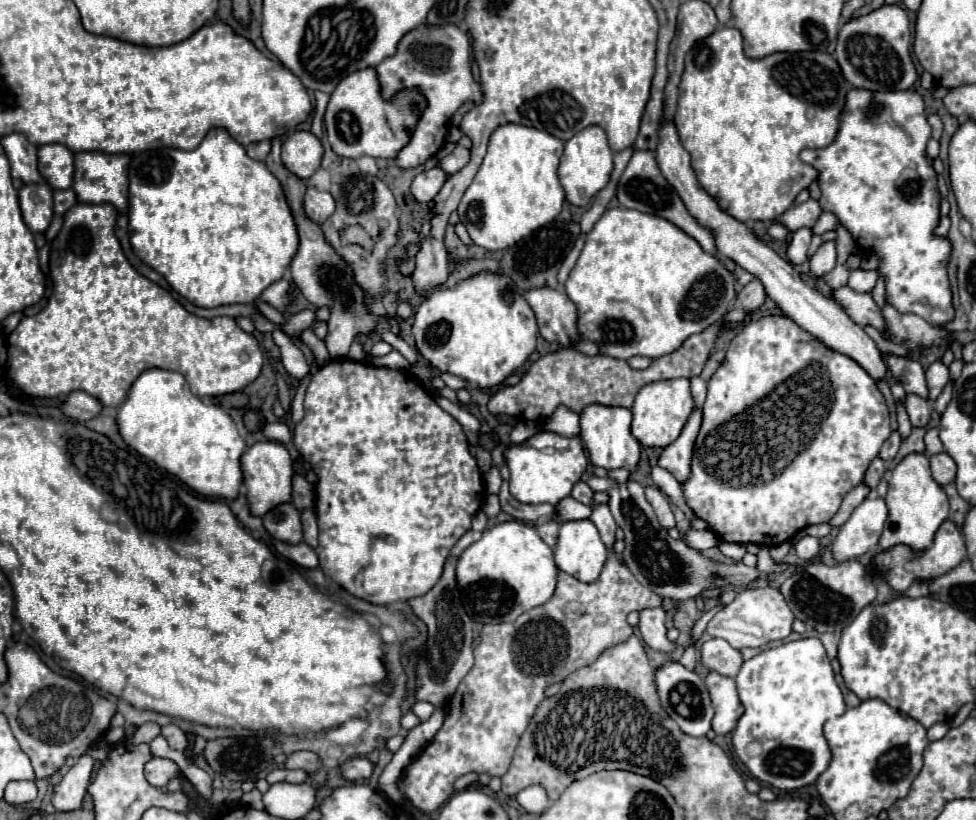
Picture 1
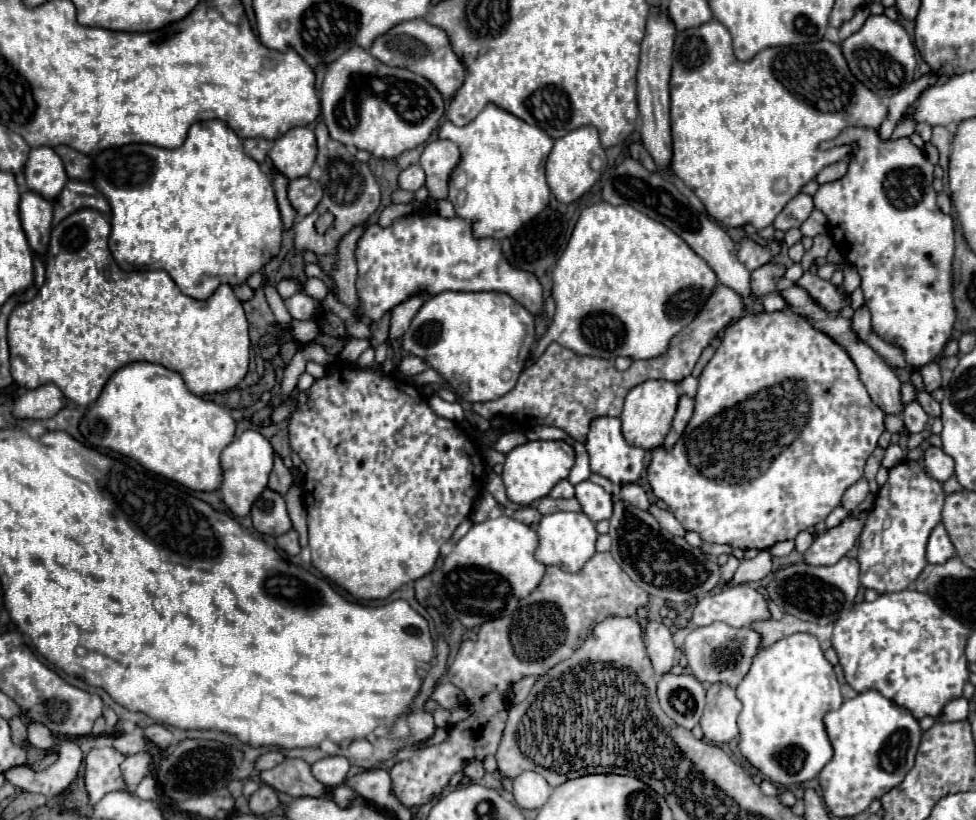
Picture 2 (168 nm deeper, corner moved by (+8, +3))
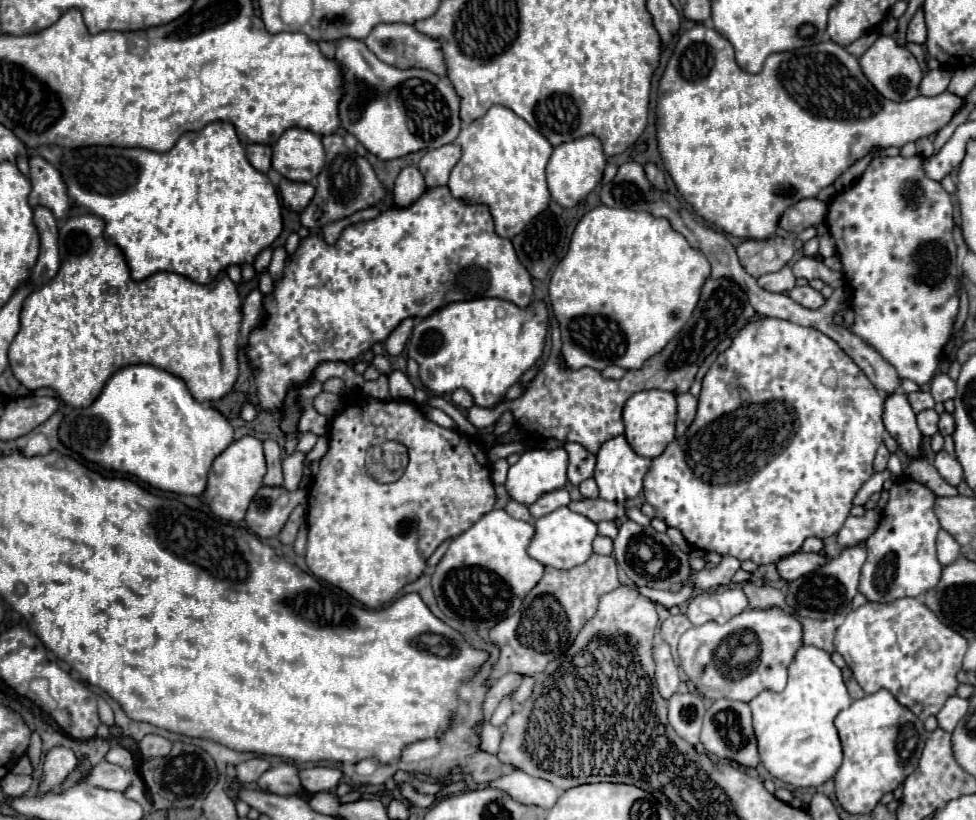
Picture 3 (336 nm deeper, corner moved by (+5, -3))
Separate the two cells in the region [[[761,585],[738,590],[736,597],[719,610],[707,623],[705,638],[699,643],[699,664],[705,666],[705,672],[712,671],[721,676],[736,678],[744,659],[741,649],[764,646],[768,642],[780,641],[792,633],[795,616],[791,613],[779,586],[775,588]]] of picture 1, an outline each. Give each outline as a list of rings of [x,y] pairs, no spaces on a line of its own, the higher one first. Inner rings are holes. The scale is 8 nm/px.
[[[755,585],[738,590],[736,597],[709,620],[705,636],[723,638],[738,650],[747,647],[756,648],[764,646],[768,642],[787,638],[792,633],[795,616],[791,613],[783,594],[780,593],[779,586],[757,588],[760,586]]]
[[[703,638],[699,643],[699,664],[705,666],[705,672],[712,671],[721,676],[736,678],[739,670],[741,670],[741,665],[743,665],[744,659],[741,655],[741,650],[731,646],[730,642],[723,640],[723,638]]]

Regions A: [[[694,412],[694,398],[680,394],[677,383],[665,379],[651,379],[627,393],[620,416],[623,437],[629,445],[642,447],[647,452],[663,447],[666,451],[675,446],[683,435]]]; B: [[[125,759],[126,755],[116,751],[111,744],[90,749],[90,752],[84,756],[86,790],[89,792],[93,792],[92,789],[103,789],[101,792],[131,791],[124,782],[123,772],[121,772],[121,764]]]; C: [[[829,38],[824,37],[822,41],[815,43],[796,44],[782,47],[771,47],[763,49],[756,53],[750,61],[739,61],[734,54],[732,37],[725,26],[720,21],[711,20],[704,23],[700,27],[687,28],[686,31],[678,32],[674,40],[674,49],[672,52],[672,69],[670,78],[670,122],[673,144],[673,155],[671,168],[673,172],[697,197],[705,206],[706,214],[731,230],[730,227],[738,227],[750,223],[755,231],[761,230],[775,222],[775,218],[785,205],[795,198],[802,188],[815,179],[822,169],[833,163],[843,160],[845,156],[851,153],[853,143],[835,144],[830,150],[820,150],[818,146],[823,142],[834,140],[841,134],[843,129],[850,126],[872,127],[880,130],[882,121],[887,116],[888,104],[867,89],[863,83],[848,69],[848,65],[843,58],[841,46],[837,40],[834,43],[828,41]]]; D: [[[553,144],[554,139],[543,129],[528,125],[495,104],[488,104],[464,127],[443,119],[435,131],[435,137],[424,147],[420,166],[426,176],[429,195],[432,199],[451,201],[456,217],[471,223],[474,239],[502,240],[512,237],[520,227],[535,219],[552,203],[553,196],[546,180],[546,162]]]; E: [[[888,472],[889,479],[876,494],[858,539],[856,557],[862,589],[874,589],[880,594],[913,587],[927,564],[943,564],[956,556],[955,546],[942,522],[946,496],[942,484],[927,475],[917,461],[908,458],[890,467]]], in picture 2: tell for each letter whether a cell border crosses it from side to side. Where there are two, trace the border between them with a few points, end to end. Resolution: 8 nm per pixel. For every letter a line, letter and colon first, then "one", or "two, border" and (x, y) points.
A: two, border (680, 394), (670, 428), (663, 439), (662, 445)
B: one
C: one
D: two, border (435, 137), (451, 140), (458, 147), (461, 156), (449, 174), (448, 199)
E: two, border (941, 522), (929, 533), (925, 545), (925, 559), (928, 563)

